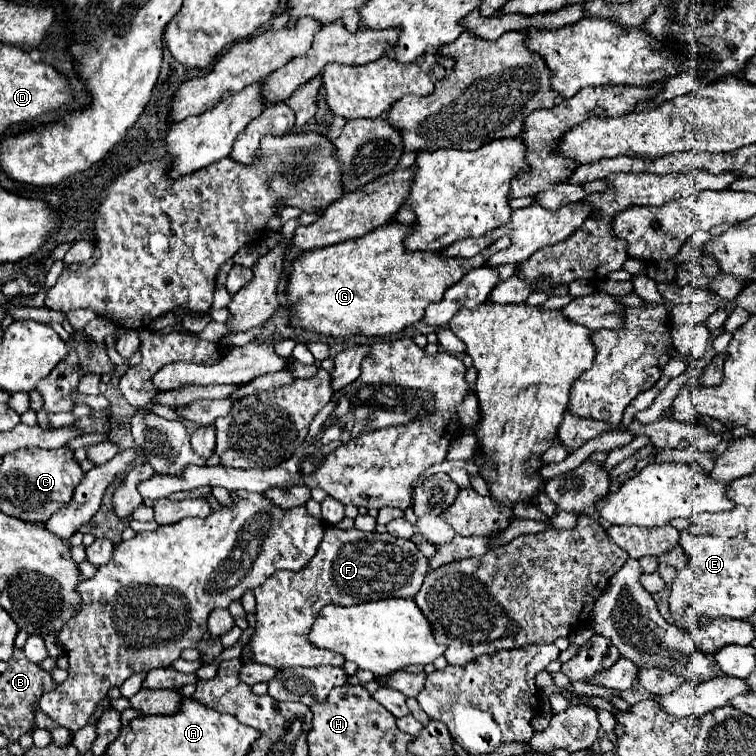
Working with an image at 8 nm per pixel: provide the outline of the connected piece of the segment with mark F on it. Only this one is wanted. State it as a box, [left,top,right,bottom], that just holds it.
[250,526,430,668]

